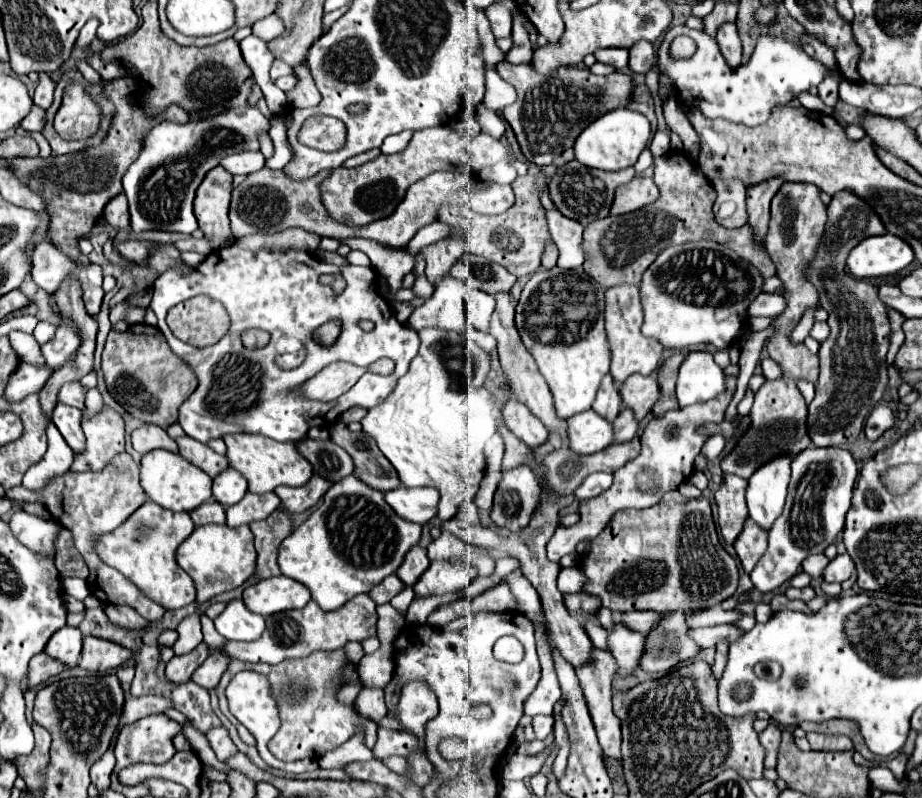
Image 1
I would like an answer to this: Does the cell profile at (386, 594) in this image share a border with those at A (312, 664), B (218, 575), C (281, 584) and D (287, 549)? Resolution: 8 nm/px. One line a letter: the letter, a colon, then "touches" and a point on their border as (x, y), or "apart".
A: apart
B: apart
C: apart
D: touches (374, 585)

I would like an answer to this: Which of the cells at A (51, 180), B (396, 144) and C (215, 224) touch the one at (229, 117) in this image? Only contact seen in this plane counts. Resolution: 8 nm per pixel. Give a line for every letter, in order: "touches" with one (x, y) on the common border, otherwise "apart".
A: touches (142, 145)
B: apart
C: touches (194, 195)

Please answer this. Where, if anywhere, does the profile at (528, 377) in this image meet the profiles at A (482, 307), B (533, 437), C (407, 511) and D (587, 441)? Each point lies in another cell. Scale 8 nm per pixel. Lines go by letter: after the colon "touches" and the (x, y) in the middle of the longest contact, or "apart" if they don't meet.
A: touches (492, 313)
B: touches (533, 414)
C: apart
D: touches (566, 432)

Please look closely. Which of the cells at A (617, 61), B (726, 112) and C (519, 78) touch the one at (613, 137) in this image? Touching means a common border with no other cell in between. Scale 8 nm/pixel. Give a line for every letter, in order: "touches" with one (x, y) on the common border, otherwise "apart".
A: apart
B: apart
C: touches (595, 120)

